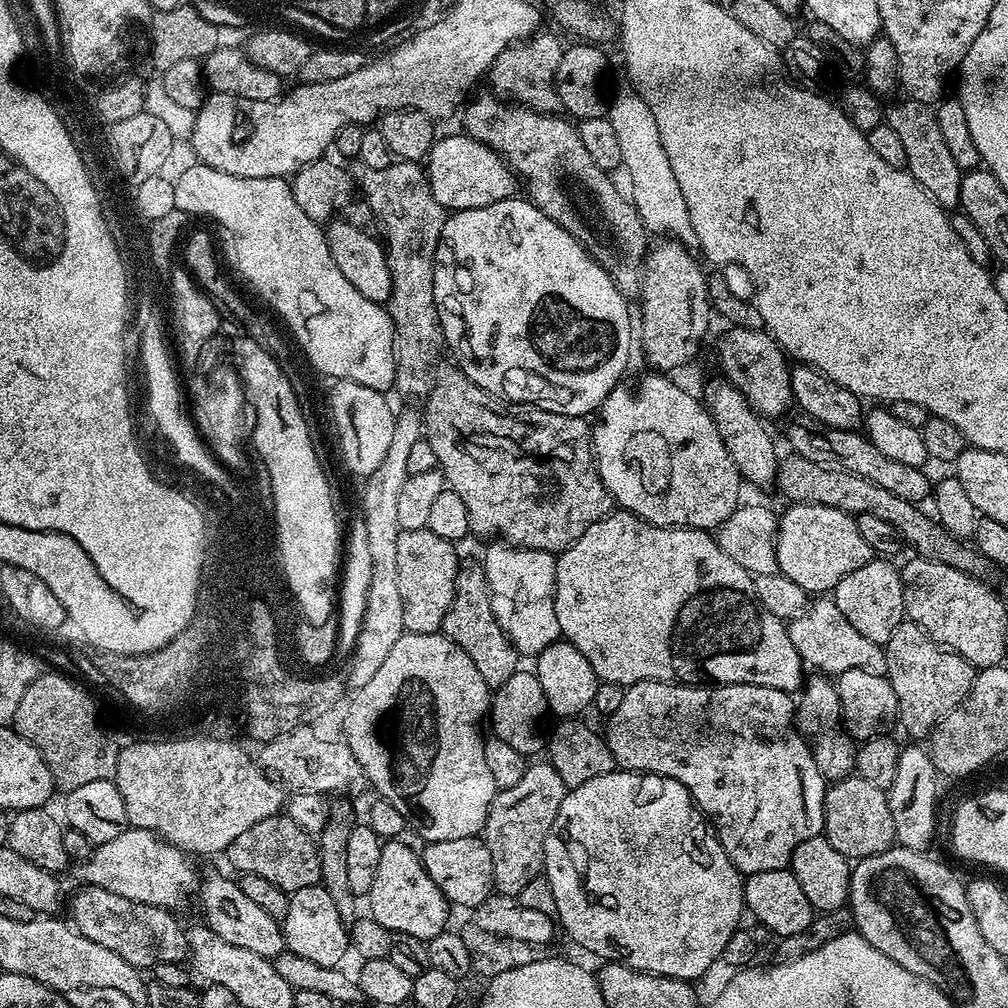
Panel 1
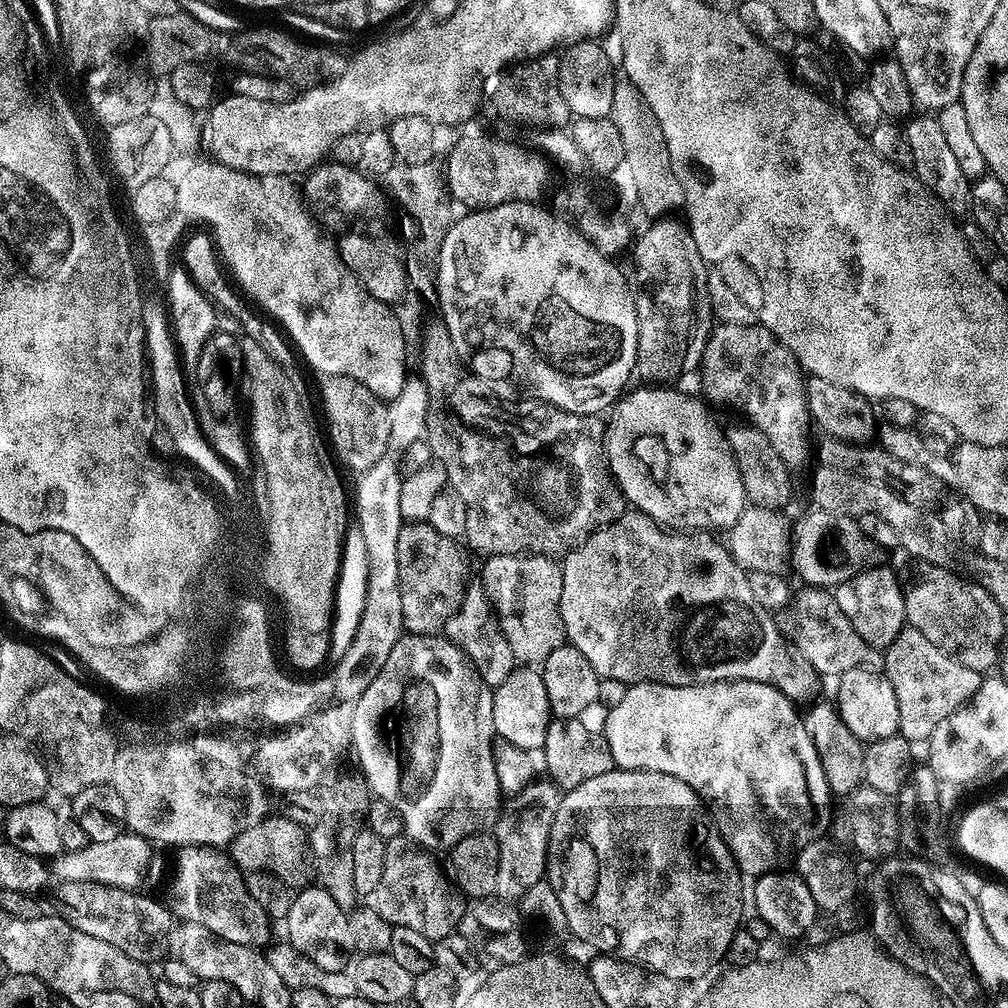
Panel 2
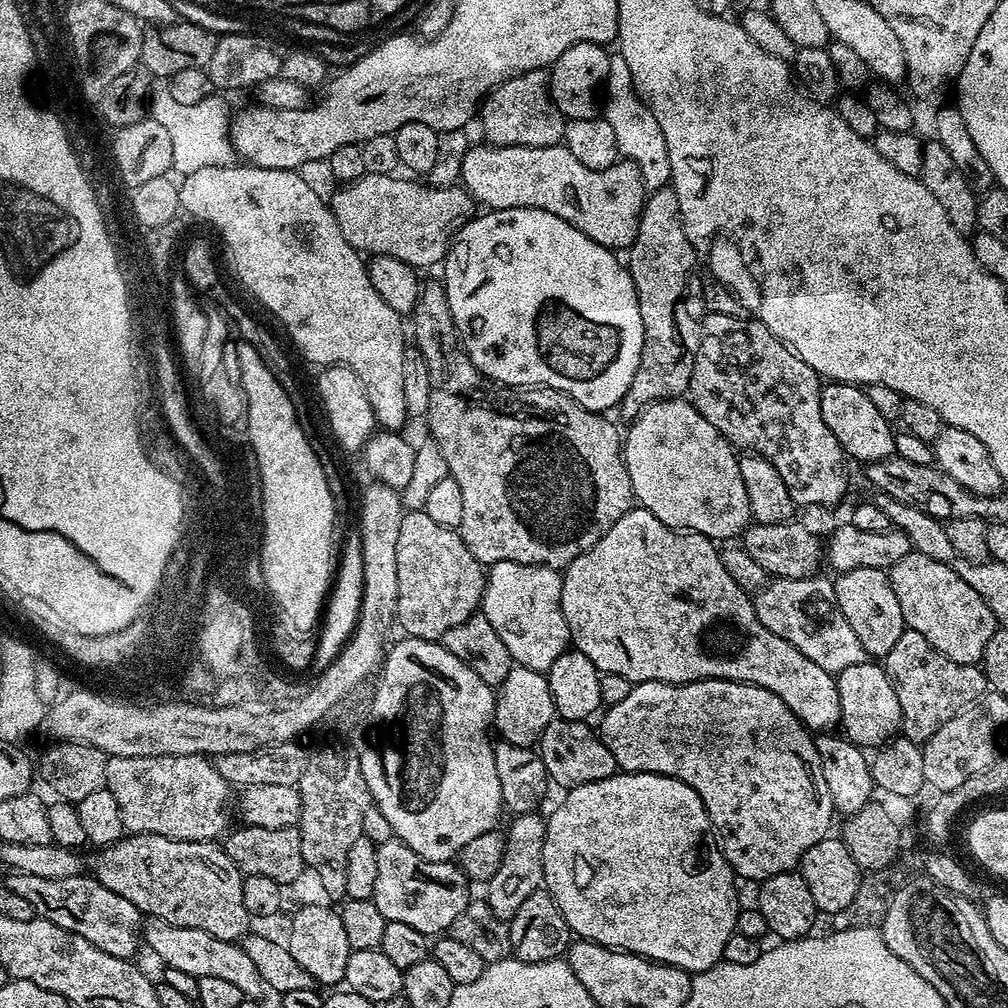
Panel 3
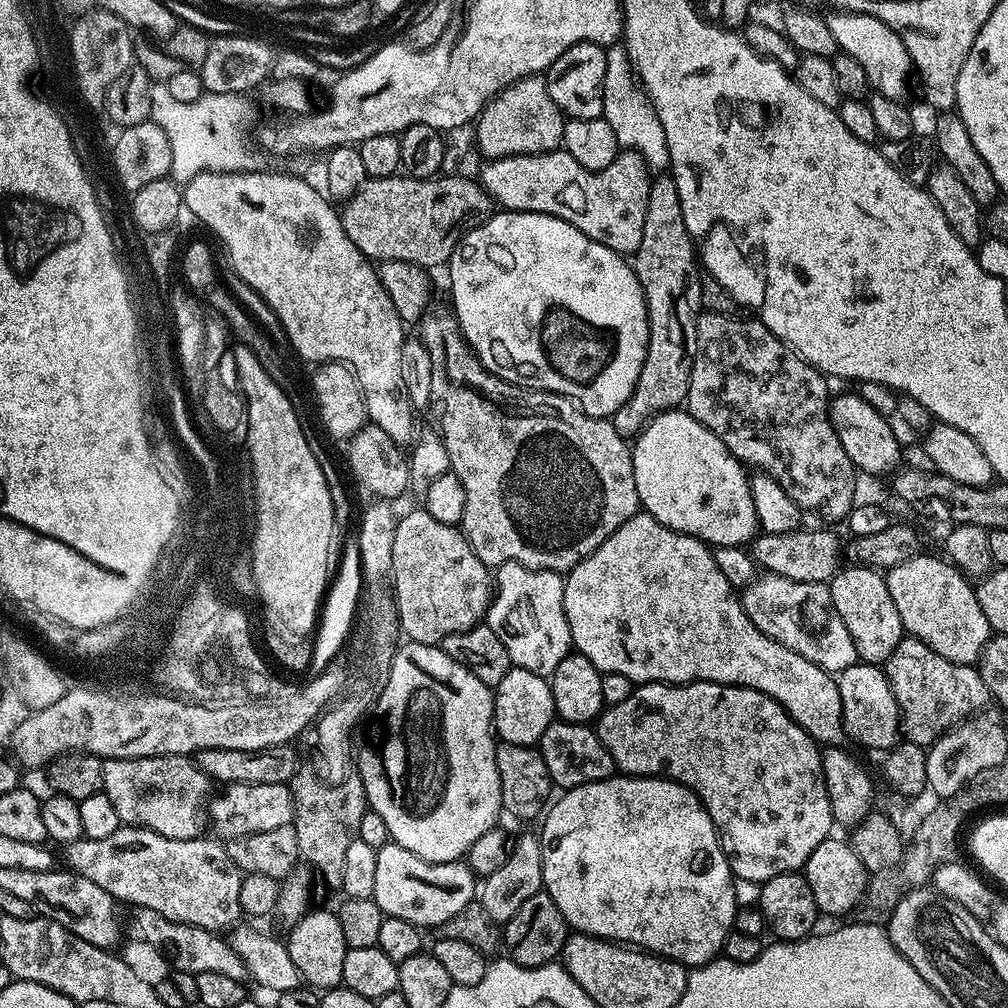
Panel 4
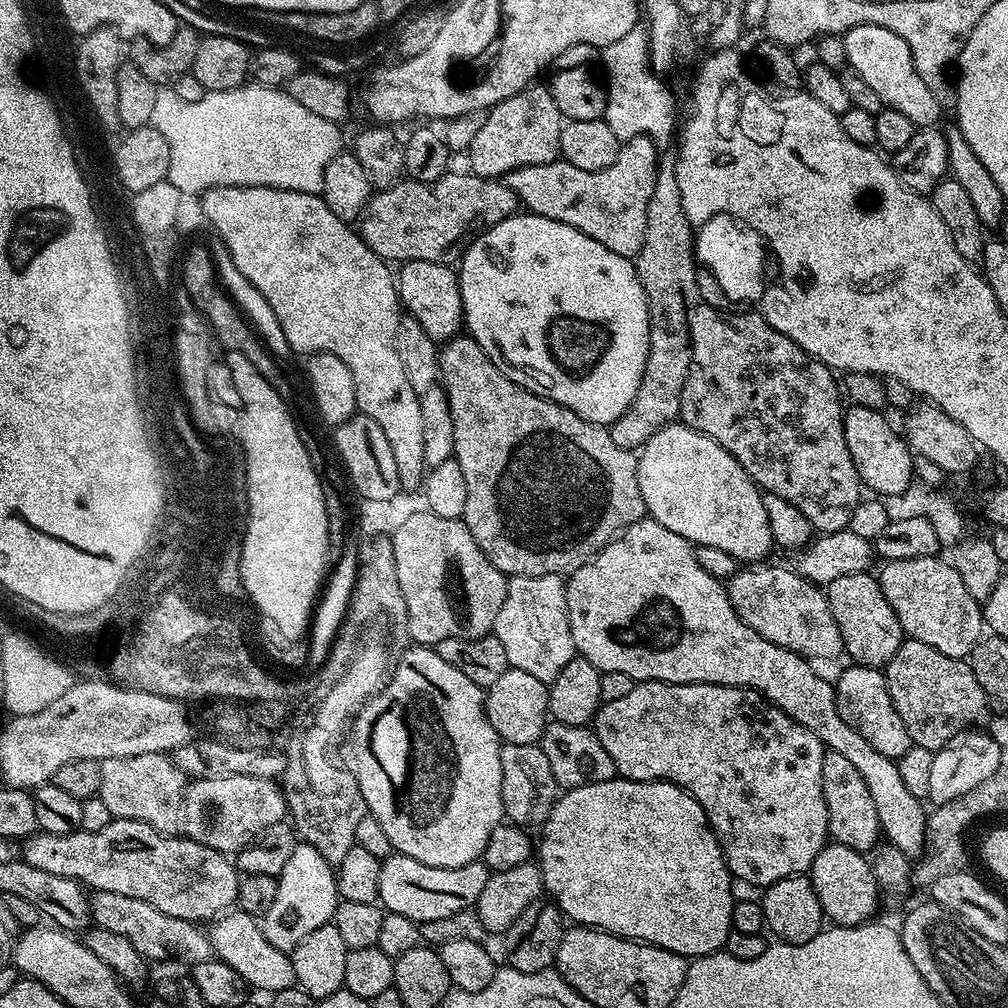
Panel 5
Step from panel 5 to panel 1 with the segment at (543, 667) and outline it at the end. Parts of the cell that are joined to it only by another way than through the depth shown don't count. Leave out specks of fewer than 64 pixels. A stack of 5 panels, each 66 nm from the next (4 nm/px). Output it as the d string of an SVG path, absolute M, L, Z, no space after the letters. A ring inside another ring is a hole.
M496 542L492 549L482 557L488 593L492 595L492 609L521 657L535 658L546 646L561 639L556 613L556 556L550 552L533 548L513 548L503 542Z

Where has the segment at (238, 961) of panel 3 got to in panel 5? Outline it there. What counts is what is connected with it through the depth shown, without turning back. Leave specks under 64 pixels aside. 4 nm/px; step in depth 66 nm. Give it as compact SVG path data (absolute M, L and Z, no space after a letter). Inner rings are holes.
M93 891L90 903L95 927L105 928L113 934L122 934L122 938L126 938L126 942L133 944L140 951L140 955L149 961L172 959L185 966L191 966L213 959L214 953L208 935L199 923L170 918L170 914L154 910L150 902L142 902L142 898L126 898L126 894Z

